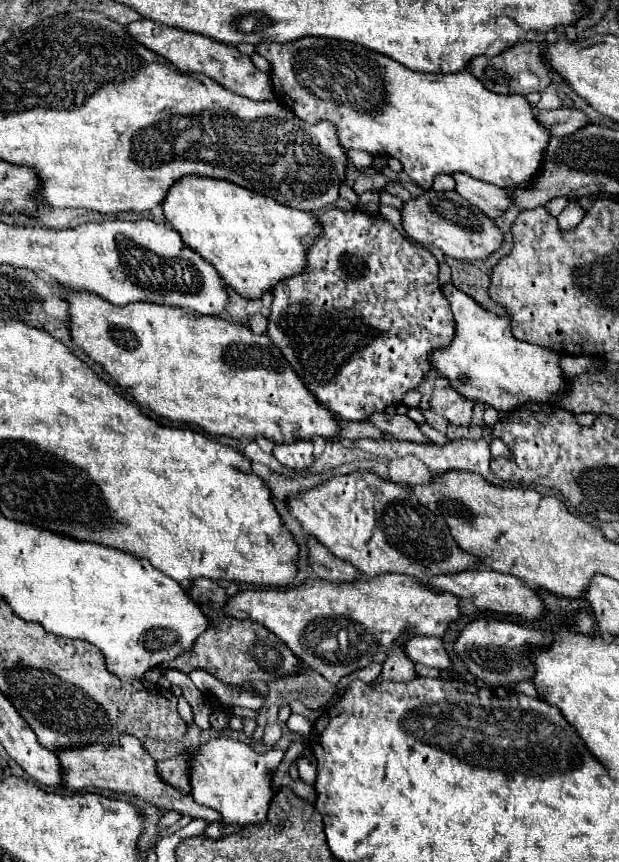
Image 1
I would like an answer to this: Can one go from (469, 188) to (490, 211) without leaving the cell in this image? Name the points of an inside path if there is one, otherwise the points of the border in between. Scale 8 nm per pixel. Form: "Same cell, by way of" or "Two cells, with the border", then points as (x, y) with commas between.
Same cell, by way of (486, 195), (490, 204)

